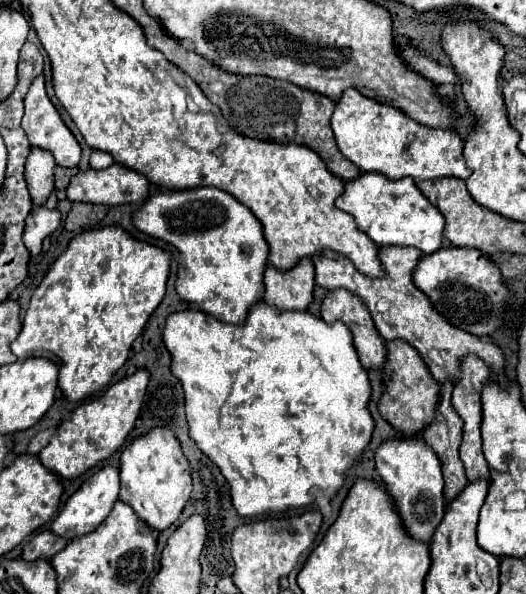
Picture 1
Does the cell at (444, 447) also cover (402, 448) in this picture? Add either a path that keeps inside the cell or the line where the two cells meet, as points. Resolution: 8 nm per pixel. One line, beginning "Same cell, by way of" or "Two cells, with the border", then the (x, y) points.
Two cells, with the border (421, 435), (425, 445), (437, 454), (441, 462), (444, 479), (443, 495), (448, 504)

